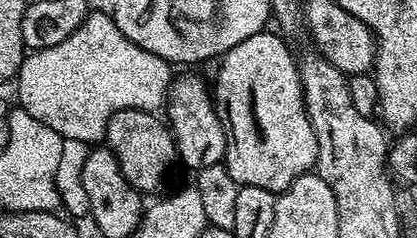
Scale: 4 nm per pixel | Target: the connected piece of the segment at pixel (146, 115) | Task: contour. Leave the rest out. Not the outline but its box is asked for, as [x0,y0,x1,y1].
[105,110,176,192]

